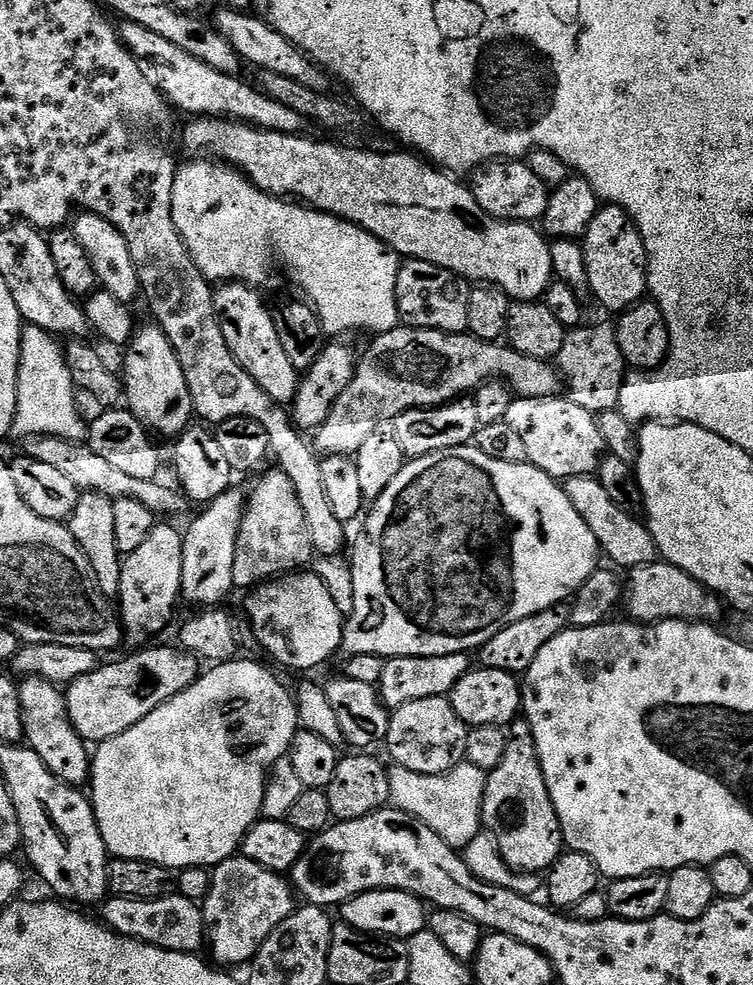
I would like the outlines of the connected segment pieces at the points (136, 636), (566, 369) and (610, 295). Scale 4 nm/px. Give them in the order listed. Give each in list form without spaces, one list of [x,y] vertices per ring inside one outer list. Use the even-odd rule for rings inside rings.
[[[157,522],[154,530],[150,530],[150,538],[146,538],[138,550],[123,557],[118,611],[124,640],[136,644],[132,646],[147,645],[151,636],[167,630],[176,612],[176,603],[182,600],[183,550],[184,532],[172,524]]]
[[[609,324],[580,325],[569,329],[564,336],[562,350],[556,359],[556,366],[568,388],[568,399],[595,412],[615,411],[620,404],[621,390],[628,373],[621,348],[618,346],[615,327]]]
[[[604,204],[594,214],[590,226],[582,237],[588,291],[604,308],[619,314],[641,303],[648,292],[648,248],[636,223],[624,208],[617,204]]]

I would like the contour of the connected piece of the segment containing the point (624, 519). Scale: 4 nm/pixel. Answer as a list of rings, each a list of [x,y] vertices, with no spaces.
[[[595,475],[575,476],[563,481],[562,487],[566,498],[570,498],[570,502],[574,505],[574,510],[578,510],[578,514],[582,514],[582,522],[586,522],[586,526],[590,526],[590,534],[594,534],[599,551],[603,555],[605,552],[613,560],[611,563],[617,569],[631,570],[657,563],[656,543],[650,534],[647,523],[633,513],[622,510],[622,506],[614,503],[610,494],[606,494],[606,490],[602,490],[602,482],[599,478]]]

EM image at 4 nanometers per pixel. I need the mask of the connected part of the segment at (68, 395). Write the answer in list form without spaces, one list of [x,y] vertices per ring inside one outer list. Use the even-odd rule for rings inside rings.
[[[25,327],[20,343],[20,373],[12,432],[20,435],[20,438],[57,436],[83,441],[86,436],[86,420],[80,417],[80,412],[76,409],[76,396],[78,397],[78,389],[66,366],[61,341],[53,333],[41,328]]]

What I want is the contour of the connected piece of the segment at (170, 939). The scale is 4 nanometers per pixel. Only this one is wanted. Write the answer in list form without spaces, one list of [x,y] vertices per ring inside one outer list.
[[[173,894],[157,900],[135,900],[125,896],[112,896],[105,899],[103,923],[119,936],[131,940],[141,940],[143,944],[153,944],[162,950],[171,952],[199,953],[200,947],[205,947],[206,933],[204,931],[204,914],[201,905],[185,896]]]

